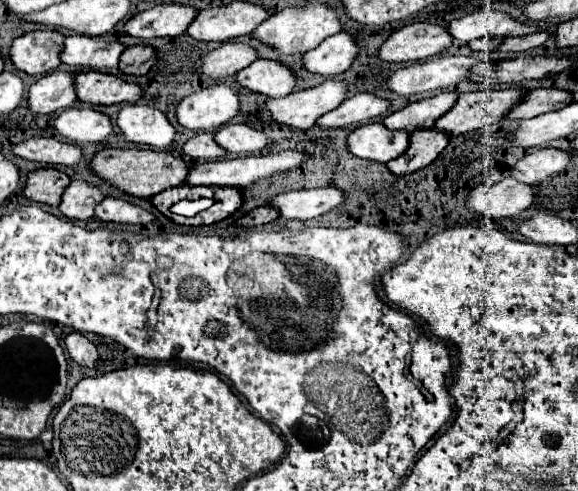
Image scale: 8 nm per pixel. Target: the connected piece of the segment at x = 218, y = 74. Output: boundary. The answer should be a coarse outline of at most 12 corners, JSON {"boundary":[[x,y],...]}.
{"boundary":[[227,41],[203,57],[201,71],[225,79],[259,55],[249,43]]}

